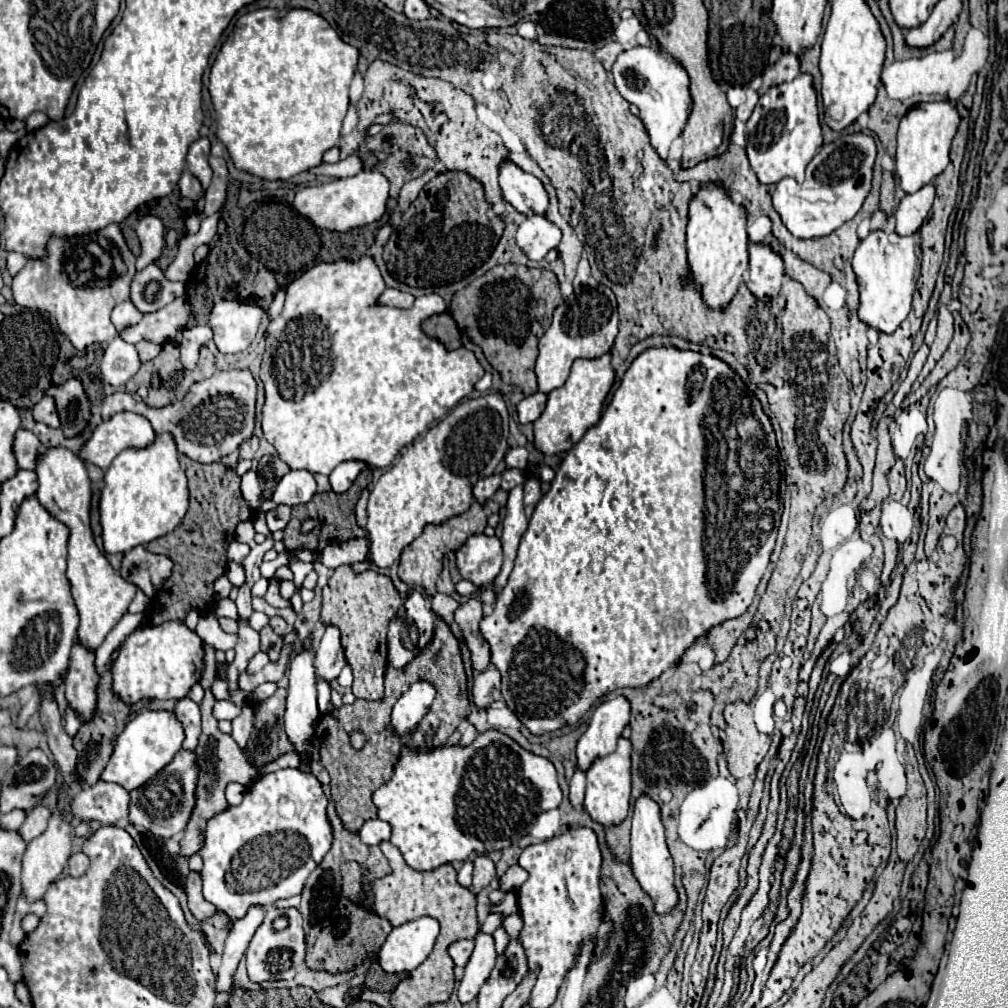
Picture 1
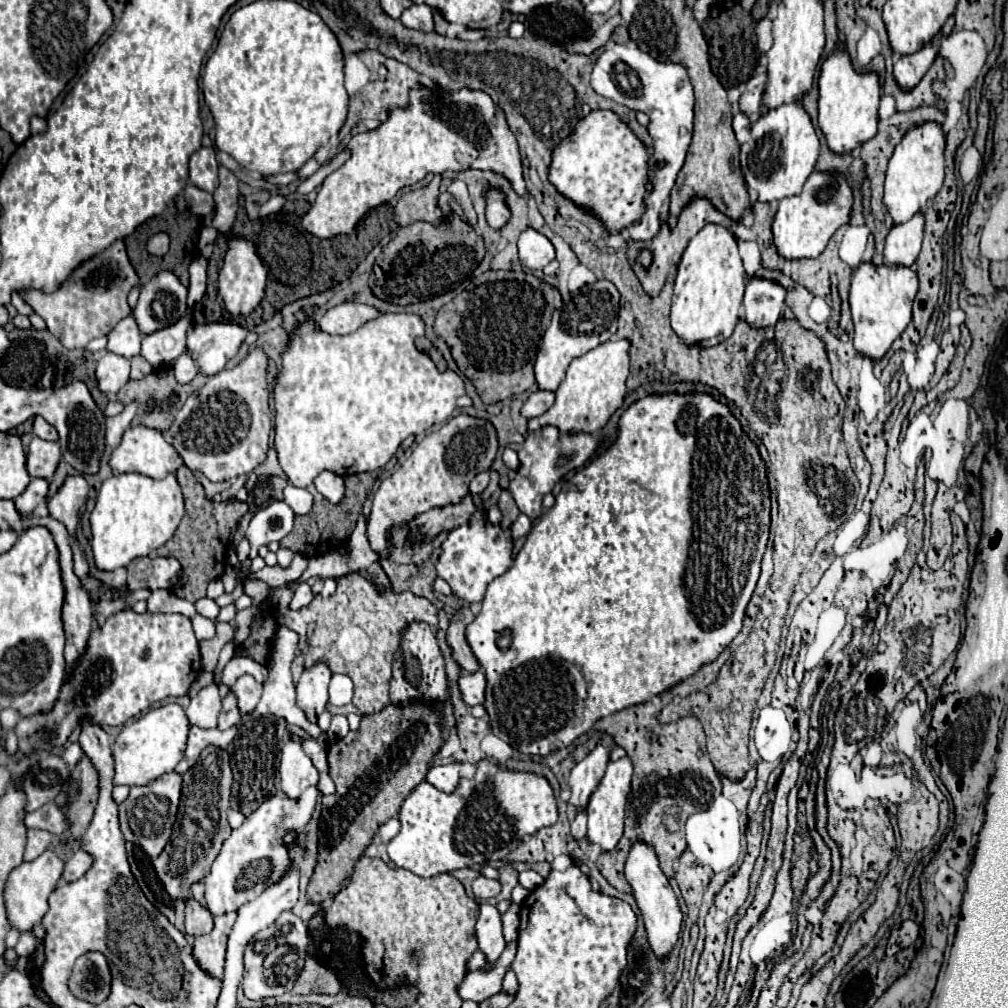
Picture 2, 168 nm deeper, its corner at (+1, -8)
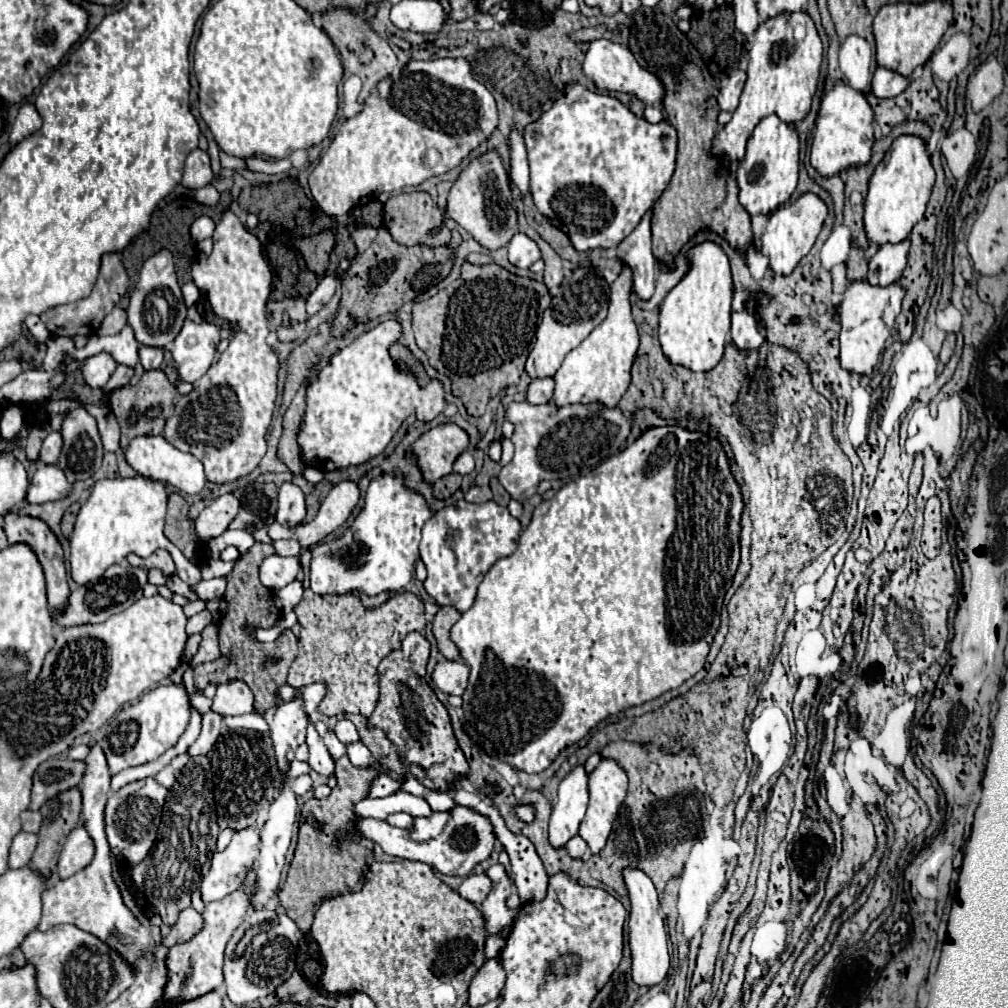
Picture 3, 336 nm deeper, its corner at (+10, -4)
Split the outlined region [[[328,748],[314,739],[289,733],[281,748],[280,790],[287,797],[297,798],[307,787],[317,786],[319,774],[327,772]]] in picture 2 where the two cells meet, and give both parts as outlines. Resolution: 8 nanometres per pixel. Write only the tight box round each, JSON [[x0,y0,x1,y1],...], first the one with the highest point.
[[280,733,319,798],[302,739,328,773]]

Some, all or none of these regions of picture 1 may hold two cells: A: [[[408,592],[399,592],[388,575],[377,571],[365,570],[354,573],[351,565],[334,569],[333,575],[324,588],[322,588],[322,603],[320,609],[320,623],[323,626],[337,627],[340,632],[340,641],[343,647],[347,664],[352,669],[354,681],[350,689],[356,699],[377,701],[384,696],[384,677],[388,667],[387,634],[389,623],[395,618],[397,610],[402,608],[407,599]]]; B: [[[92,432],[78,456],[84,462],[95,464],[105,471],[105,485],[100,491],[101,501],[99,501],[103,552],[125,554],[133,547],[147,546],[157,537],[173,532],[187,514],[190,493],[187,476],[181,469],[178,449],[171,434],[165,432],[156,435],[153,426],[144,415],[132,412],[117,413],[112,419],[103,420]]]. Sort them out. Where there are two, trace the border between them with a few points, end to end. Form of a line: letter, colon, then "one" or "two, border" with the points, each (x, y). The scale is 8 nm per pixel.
A: one
B: two, border (156, 435), (147, 446), (125, 448), (104, 470)

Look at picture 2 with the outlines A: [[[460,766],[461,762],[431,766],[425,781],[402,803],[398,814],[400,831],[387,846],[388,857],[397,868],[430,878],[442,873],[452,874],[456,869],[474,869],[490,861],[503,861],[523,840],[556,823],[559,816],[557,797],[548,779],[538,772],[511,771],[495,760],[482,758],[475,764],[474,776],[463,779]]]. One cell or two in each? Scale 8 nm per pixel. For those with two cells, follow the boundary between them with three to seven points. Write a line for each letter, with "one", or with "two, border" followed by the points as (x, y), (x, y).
A: two, border (460, 777), (450, 791), (441, 790), (428, 780), (425, 781)

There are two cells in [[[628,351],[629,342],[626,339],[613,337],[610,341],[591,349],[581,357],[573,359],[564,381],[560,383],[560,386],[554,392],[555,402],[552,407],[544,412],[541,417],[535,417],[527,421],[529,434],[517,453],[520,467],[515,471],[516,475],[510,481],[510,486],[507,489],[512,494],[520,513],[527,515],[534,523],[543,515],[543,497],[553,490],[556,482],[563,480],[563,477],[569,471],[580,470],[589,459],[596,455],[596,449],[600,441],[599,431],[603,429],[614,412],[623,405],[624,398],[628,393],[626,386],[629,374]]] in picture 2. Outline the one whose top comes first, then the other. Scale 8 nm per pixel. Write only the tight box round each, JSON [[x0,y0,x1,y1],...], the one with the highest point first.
[[528,337,629,435],[507,426,600,523]]

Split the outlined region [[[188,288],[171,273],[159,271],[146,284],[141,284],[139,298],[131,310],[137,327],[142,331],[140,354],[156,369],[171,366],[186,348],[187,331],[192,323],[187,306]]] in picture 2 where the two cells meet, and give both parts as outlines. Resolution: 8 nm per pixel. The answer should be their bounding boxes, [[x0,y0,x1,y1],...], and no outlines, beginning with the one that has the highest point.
[[131,271,188,334],[140,313,191,369]]

